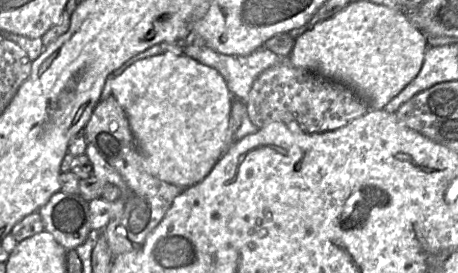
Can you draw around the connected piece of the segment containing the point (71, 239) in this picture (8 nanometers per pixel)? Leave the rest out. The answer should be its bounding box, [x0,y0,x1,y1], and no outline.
[41,192,93,249]

